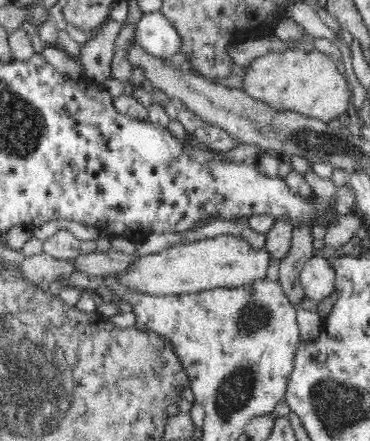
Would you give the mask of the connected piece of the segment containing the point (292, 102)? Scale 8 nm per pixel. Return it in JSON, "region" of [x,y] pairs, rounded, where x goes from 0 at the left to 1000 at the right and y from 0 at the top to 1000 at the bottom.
{"region":[[[789,107],[759,120],[724,120],[665,152],[651,202],[697,227],[724,231],[735,247],[800,252],[873,277],[932,268],[949,209],[908,147],[897,129],[859,113],[827,120]]]}

